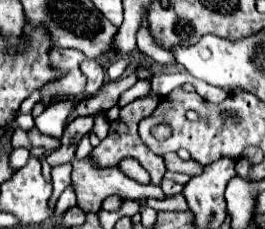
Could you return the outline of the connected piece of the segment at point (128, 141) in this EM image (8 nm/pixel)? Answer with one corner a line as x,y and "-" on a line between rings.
151,93
151,95
147,95
147,97
139,97
139,99
135,99
133,103
125,105
125,107
121,109
119,119
115,119
115,121
111,123
109,135
107,135
97,147
93,147
93,151
91,151
91,159
93,159
99,167
111,167
111,165
117,165
119,159
125,157
125,151
131,151
131,155
133,155
133,157
135,157
135,159
137,159
137,161
149,171
149,175
151,175
151,183
153,183
153,185
159,185
161,179
163,179
163,173
165,173
163,157
159,159
159,155
156,155
153,151
149,151
147,145
139,139
139,133
137,133
137,125
139,125
139,121
141,121
143,117
147,117
147,115
153,113
153,109
157,107
157,101
159,101
157,95

